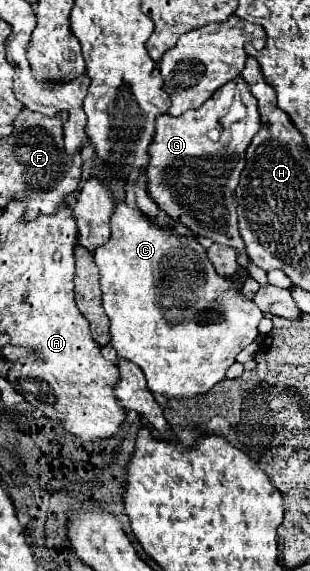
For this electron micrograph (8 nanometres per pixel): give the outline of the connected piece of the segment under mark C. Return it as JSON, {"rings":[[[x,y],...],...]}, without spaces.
{"rings":[[[117,203],[117,209],[111,217],[111,237],[103,247],[97,247],[95,253],[95,263],[99,267],[99,275],[101,275],[101,291],[103,291],[103,307],[107,311],[107,317],[111,321],[111,345],[115,347],[119,357],[125,357],[129,361],[133,361],[135,365],[139,365],[147,377],[147,387],[149,391],[161,393],[165,397],[177,397],[177,399],[187,399],[187,397],[195,397],[199,393],[207,393],[215,383],[219,383],[225,377],[225,371],[231,363],[235,363],[235,357],[249,345],[253,343],[253,339],[257,337],[257,325],[263,317],[261,309],[243,295],[241,287],[231,279],[231,277],[223,277],[215,271],[213,263],[209,261],[207,249],[197,241],[197,237],[193,233],[189,235],[179,235],[173,227],[161,227],[157,223],[153,223],[145,213],[141,213],[139,209],[129,207],[127,203]]]}

